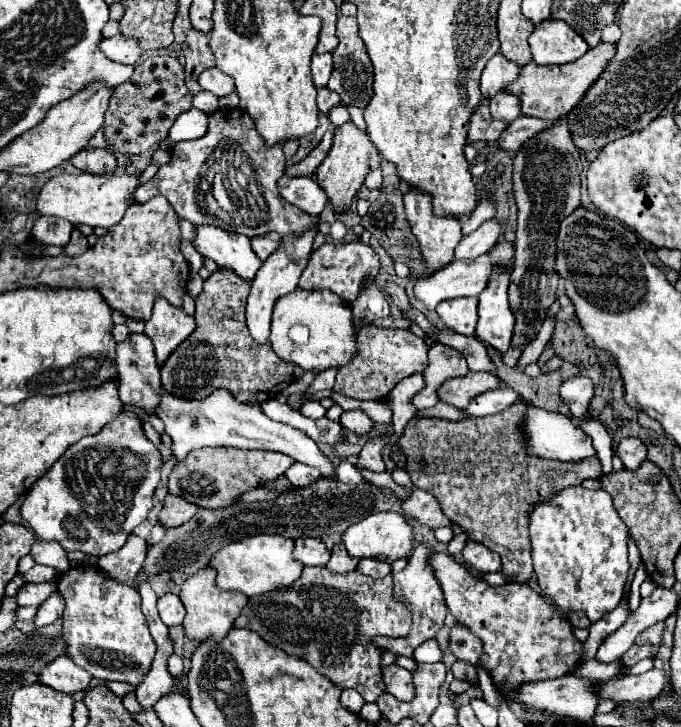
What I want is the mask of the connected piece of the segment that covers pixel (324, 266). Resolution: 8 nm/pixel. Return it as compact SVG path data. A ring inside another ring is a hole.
M363 240L349 242L349 244L327 242L311 254L311 260L301 274L299 288L305 288L305 290L323 290L325 288L325 290L331 290L333 294L337 294L343 302L353 304L357 300L365 280L367 278L375 280L379 276L379 272L381 272L381 262L371 244L367 244Z

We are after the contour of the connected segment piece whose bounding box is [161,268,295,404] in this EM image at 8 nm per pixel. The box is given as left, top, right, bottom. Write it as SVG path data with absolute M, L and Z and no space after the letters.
M217 268L203 282L203 292L195 298L197 328L161 368L161 384L167 392L179 398L203 400L219 388L227 388L237 402L261 404L277 398L293 382L295 366L283 362L269 342L259 346L247 330L245 304L249 290L251 282L243 282L227 268Z

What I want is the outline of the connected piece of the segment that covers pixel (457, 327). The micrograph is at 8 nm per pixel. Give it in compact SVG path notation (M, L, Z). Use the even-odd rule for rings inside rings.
M453 298L437 306L443 324L459 334L475 336L477 328L477 298Z

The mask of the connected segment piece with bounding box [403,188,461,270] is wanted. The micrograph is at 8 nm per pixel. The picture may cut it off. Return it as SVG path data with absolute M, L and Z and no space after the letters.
M409 188L403 194L403 202L405 202L405 214L407 214L407 220L411 224L411 230L419 240L423 258L427 260L427 268L429 270L439 270L445 264L449 264L453 260L453 250L461 240L459 220L455 216L435 216L435 212L431 208L431 194L421 194L415 188Z

